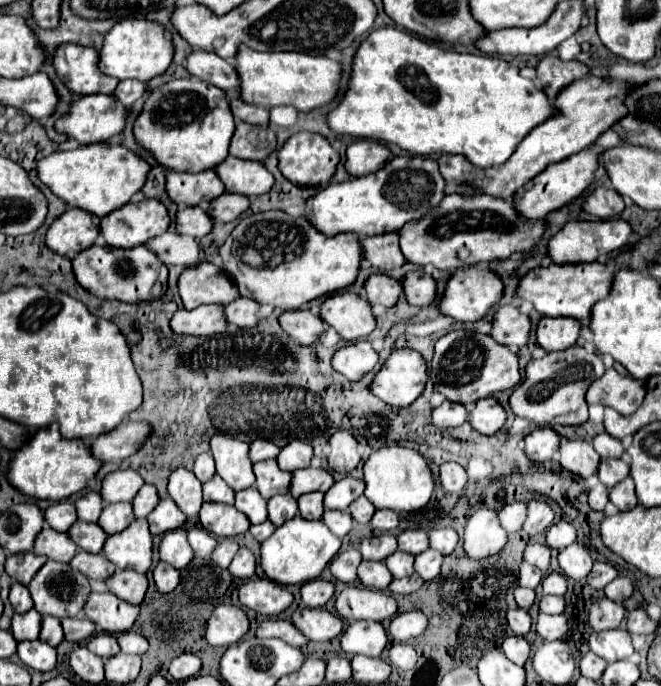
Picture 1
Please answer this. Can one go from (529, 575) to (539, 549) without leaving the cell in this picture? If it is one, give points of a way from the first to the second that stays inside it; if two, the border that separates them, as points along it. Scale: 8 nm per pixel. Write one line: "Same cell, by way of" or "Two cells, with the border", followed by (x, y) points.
Two cells, with the border (524, 561), (529, 562), (532, 566), (537, 566), (543, 573), (546, 574)

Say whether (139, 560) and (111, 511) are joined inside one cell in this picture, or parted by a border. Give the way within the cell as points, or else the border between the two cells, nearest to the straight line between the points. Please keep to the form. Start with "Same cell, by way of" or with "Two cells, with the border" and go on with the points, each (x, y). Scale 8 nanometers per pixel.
Two cells, with the border (107, 536), (117, 534), (118, 532), (125, 530), (135, 519)

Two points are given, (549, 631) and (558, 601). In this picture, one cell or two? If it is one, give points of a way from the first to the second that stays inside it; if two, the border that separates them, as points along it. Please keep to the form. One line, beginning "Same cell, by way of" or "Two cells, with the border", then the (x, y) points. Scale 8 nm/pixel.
Two cells, with the border (540, 613), (551, 615), (558, 615), (564, 613)

